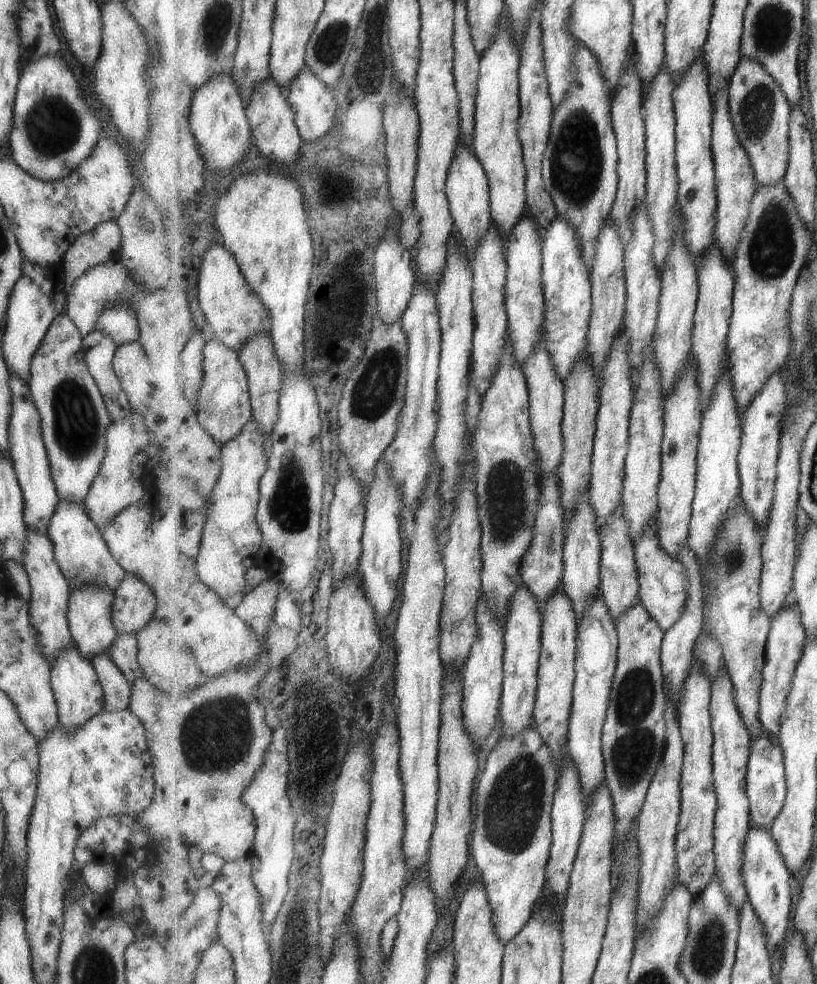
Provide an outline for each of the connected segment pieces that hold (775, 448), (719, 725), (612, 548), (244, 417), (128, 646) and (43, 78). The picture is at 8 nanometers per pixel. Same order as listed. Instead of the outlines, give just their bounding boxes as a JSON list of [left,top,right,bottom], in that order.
[[738,369,787,530],[710,664,752,910],[599,504,640,621],[198,335,254,445],[107,633,142,683],[7,53,101,182]]

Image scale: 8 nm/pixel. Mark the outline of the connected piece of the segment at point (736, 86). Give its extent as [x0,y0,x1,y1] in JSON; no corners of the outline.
[729,54,791,184]

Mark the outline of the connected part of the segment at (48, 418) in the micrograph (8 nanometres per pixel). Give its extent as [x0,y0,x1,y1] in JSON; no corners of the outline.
[27,313,110,502]

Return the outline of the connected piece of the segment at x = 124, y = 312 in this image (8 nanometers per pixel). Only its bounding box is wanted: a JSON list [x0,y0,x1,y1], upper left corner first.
[94,304,137,346]

